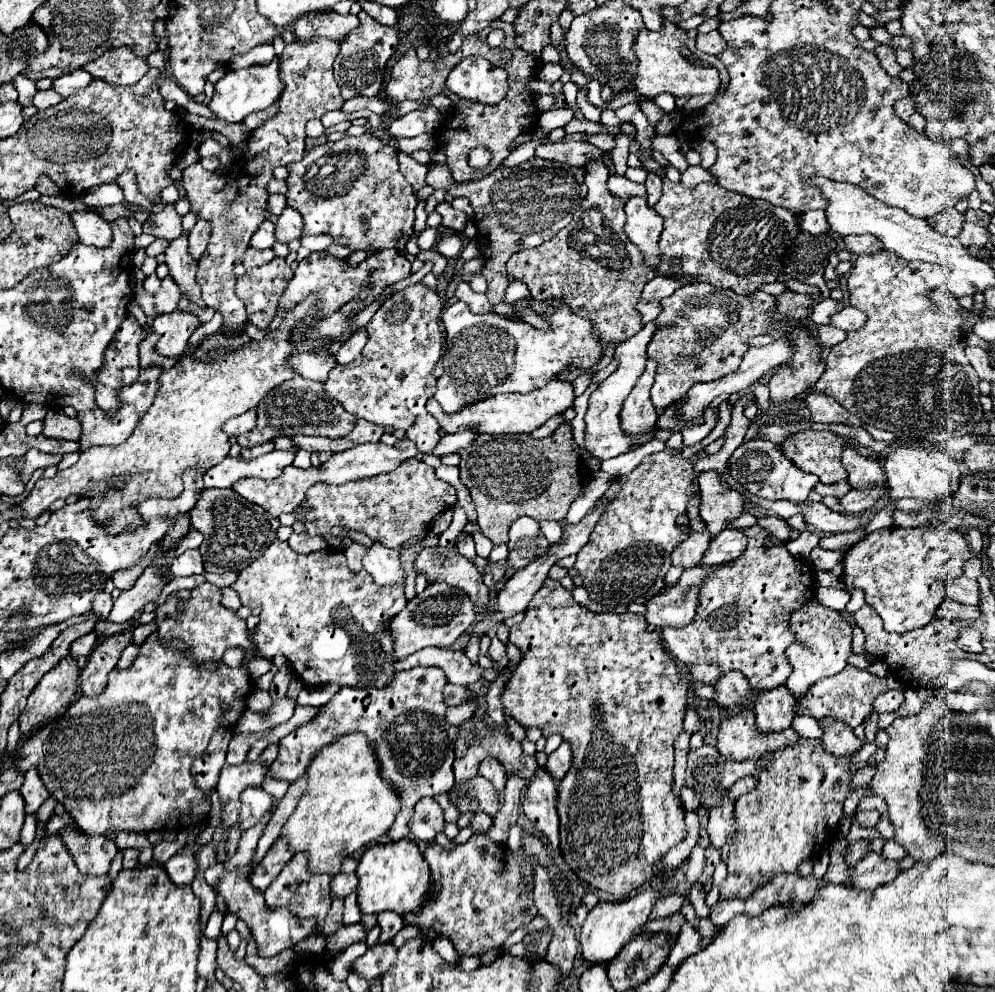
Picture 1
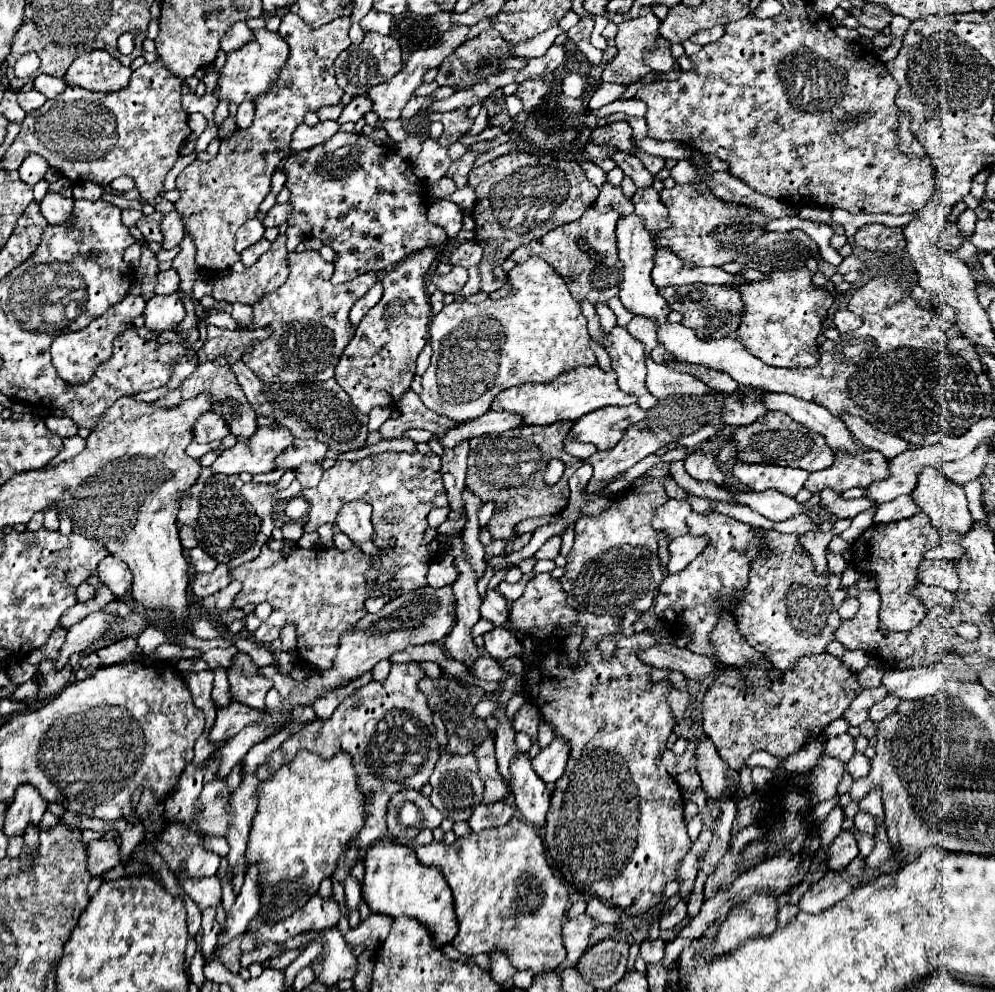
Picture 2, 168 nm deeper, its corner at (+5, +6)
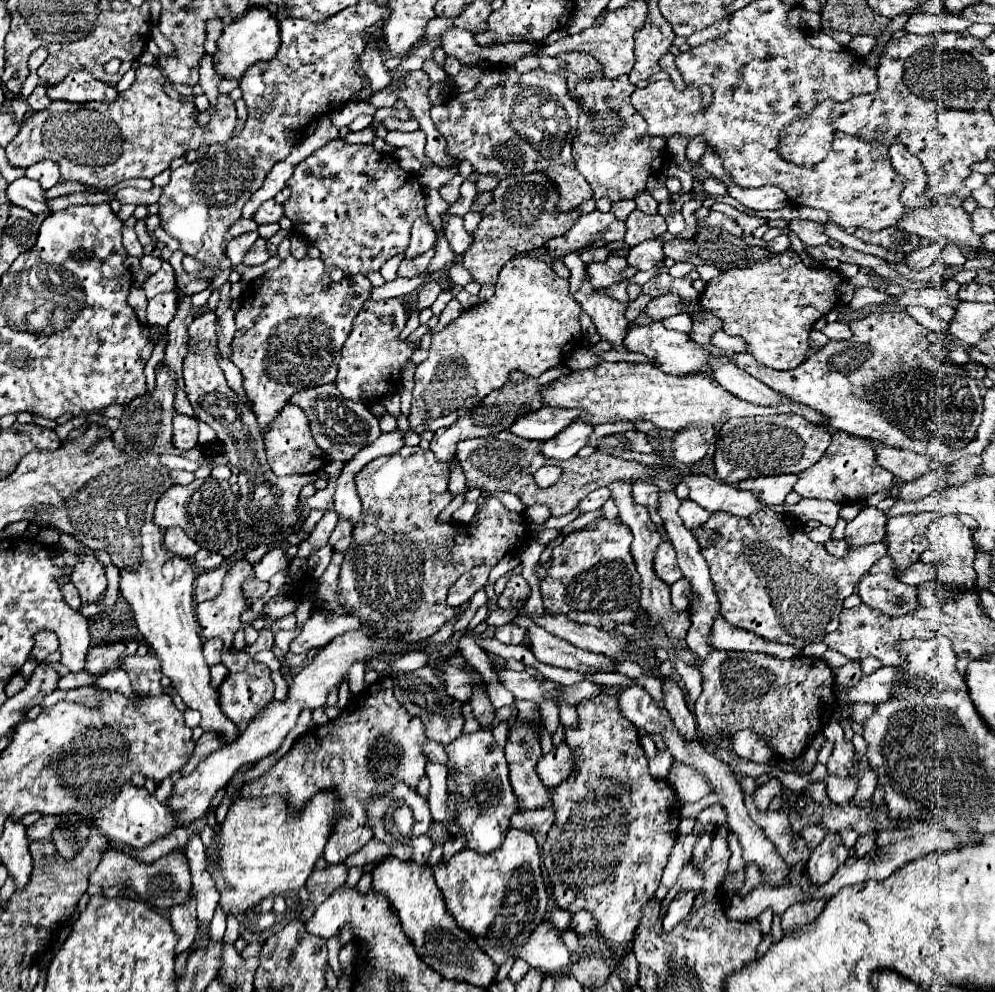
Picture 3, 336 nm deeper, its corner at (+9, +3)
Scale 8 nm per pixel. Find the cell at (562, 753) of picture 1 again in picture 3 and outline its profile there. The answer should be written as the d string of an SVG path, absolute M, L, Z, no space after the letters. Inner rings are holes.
M561 743L553 747L547 755L541 755L537 763L539 779L547 789L553 789L559 785L571 771L573 771L573 753L567 743Z

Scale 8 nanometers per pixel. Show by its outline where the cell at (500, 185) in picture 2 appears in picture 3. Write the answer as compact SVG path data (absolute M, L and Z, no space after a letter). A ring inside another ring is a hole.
M539 171L531 175L513 175L499 181L499 185L493 189L491 203L487 203L487 211L483 211L483 219L473 233L475 239L463 255L463 267L481 285L481 301L491 299L495 293L497 273L509 259L515 257L515 253L541 247L549 239L563 235L581 215L579 207L571 211L559 211L557 203L559 193L555 191L555 183L551 183L551 179Z

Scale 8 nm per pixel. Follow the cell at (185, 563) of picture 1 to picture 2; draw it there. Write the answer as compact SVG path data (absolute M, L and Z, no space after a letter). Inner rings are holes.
M193 548L193 550L189 552L189 558L191 558L191 566L193 566L197 572L213 572L215 566L217 566L217 562L215 562L211 556L207 556L201 548Z

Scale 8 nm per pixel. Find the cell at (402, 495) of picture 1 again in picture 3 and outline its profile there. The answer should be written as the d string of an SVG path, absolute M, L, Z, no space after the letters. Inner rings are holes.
M401 447L395 455L383 455L379 459L373 459L371 463L367 463L367 467L363 467L363 471L359 471L359 475L355 475L355 485L357 485L357 493L361 497L361 503L363 503L363 523L359 523L355 527L355 543L351 545L351 553L349 553L349 559L347 563L343 563L341 567L341 577L339 577L339 587L337 587L337 593L341 597L341 603L345 607L345 611L349 615L355 615L361 619L361 623L377 623L377 625L385 625L385 627L395 627L399 629L399 633L403 635L405 641L411 641L411 643L419 643L419 641L425 641L427 637L431 637L447 619L451 619L453 615L459 613L459 609L453 609L445 603L447 599L447 591L449 587L455 583L455 579L459 575L463 575L465 571L469 571L471 567L477 567L477 565L497 565L499 559L503 559L505 555L511 555L515 553L521 545L527 543L529 539L529 523L523 515L515 513L515 511L509 511L503 507L503 503L497 499L497 497L489 497L485 501L481 508L478 508L472 523L468 527L456 526L453 523L437 523L437 515L451 503L453 495L449 493L447 489L447 481L449 481L449 467L445 463L439 463L435 459L435 455L431 451L423 451L421 447Z

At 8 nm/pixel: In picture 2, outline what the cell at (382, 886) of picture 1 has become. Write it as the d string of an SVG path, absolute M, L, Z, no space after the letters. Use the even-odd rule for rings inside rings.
M379 840L375 846L371 846L365 854L365 880L363 880L363 898L369 904L371 912L377 914L387 914L387 916L409 916L419 920L431 934L433 946L441 948L443 944L451 944L453 938L457 936L457 916L453 910L453 894L439 872L439 868L433 866L423 866L419 864L415 852L409 846L397 844L393 840Z

